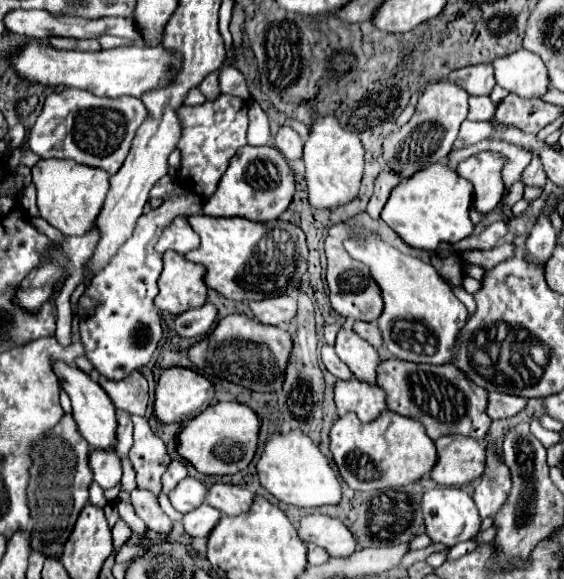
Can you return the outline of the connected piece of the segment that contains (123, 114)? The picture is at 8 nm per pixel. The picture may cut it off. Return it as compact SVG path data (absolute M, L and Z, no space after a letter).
M66 88L46 98L36 124L30 128L28 148L42 160L70 158L86 166L104 168L108 174L116 174L126 160L132 138L140 126L140 120L144 122L144 118L146 108L140 98L100 98L92 92Z

